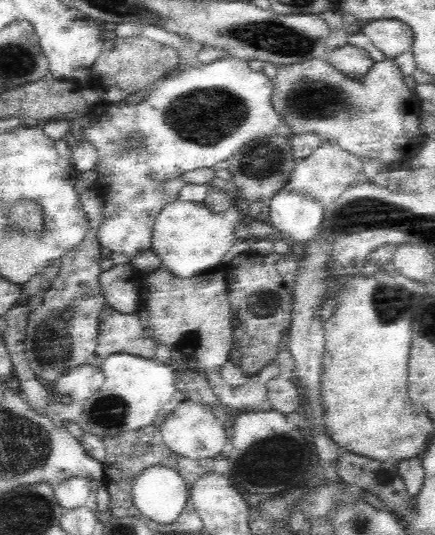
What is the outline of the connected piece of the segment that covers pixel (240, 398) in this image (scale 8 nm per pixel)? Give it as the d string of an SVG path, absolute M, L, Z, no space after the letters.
M274 361L269 366L263 367L254 377L250 377L239 385L232 388L229 383L223 380L219 371L206 374L210 387L218 396L220 403L227 409L244 409L254 412L267 407L267 383L273 377L279 375L280 365Z

